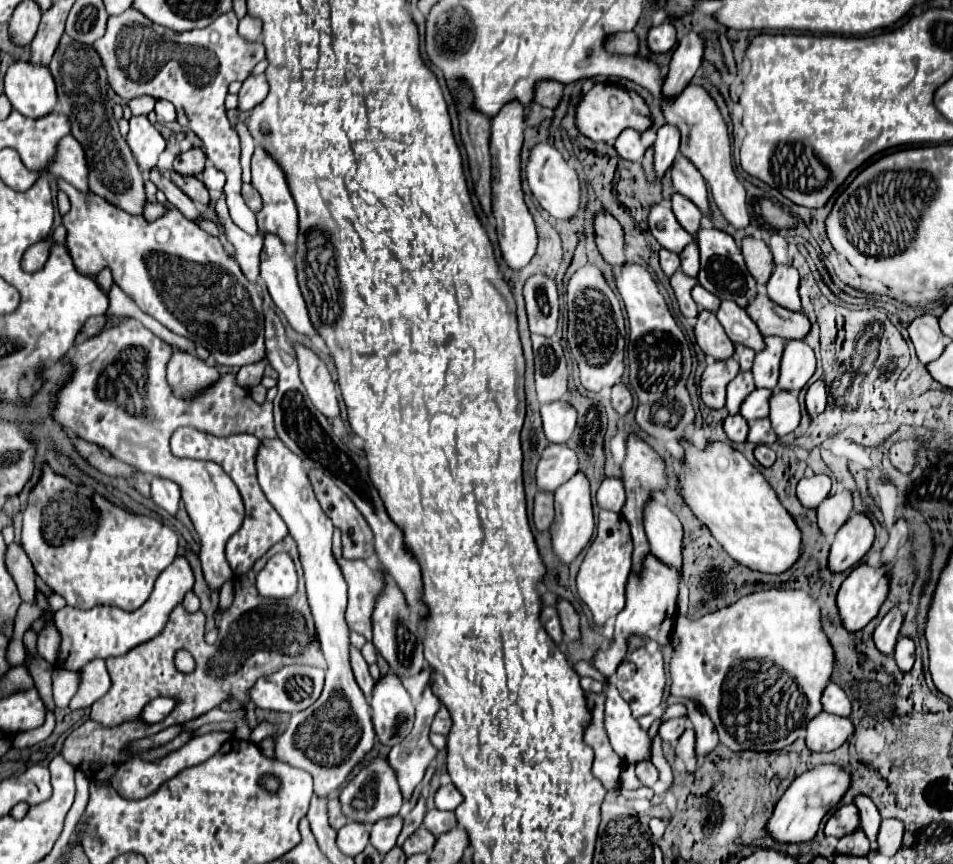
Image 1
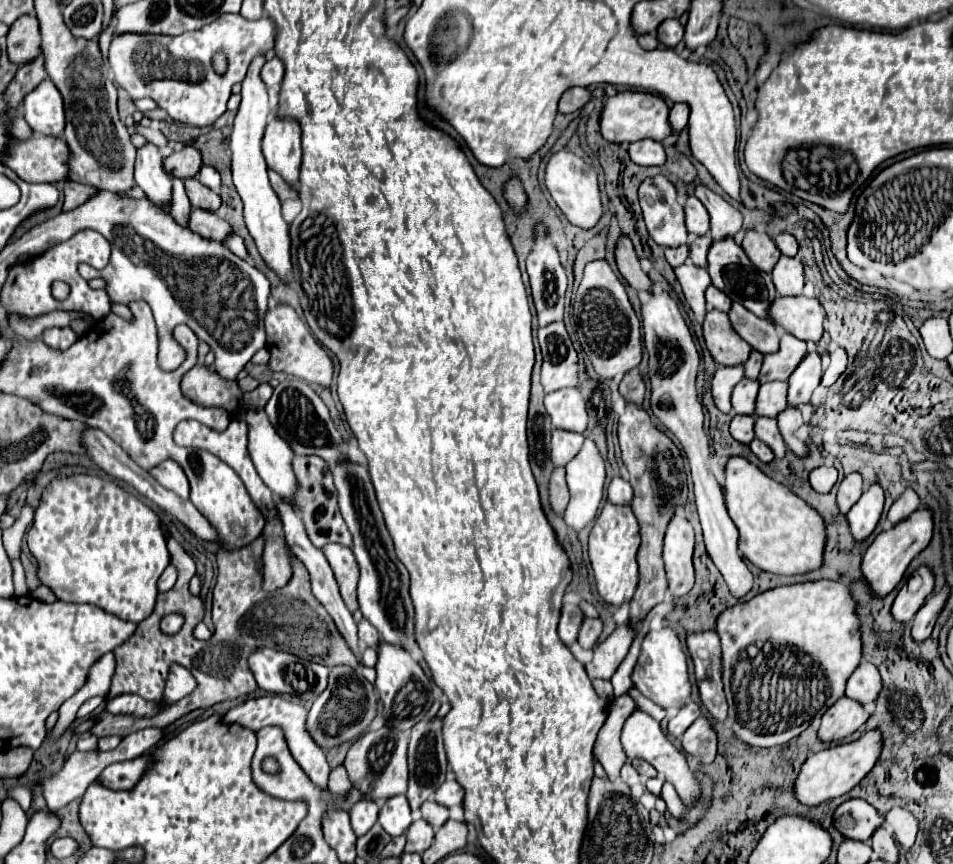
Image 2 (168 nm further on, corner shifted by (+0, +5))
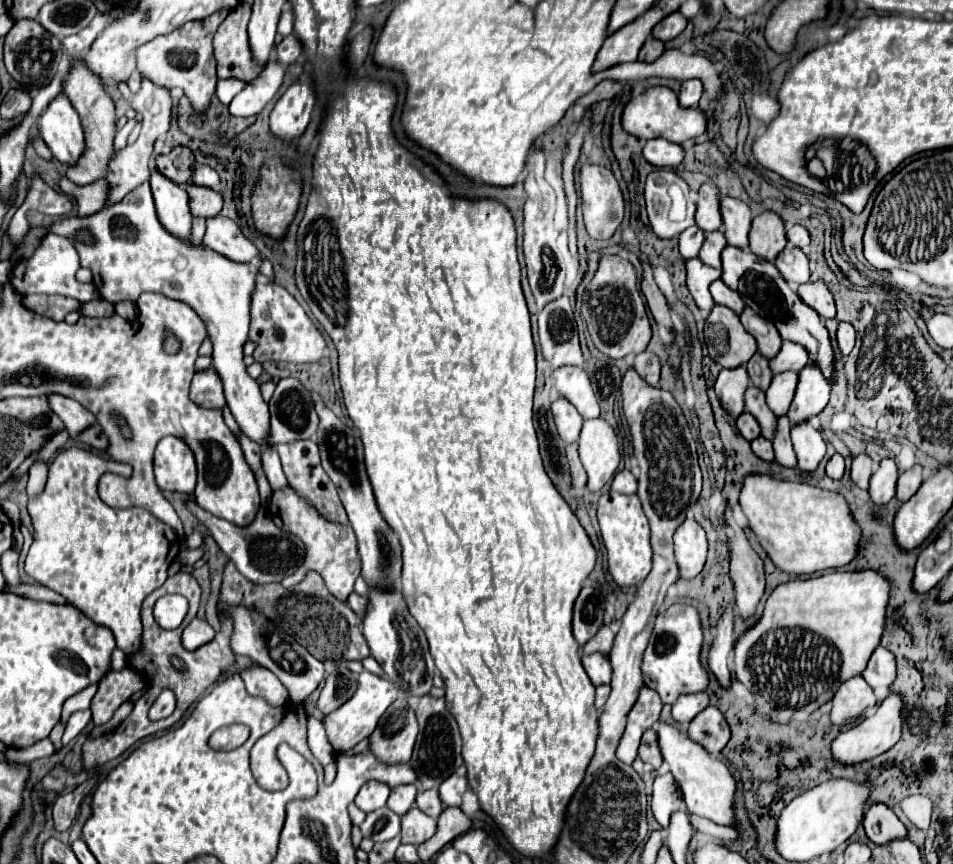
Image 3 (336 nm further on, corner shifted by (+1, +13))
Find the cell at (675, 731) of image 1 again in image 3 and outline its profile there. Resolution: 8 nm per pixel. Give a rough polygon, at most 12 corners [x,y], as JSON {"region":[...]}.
{"region":[[707,693],[681,695],[673,719],[687,725],[707,705]]}

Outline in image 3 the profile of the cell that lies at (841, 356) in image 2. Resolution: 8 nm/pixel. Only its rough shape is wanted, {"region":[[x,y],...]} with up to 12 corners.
{"region":[[839,323],[837,343],[841,355],[849,355],[855,345],[851,323]]}

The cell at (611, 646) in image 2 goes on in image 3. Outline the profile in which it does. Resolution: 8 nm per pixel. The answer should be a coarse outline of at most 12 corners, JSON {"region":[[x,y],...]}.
{"region":[[583,655],[585,673],[595,687],[609,683],[607,657]]}

